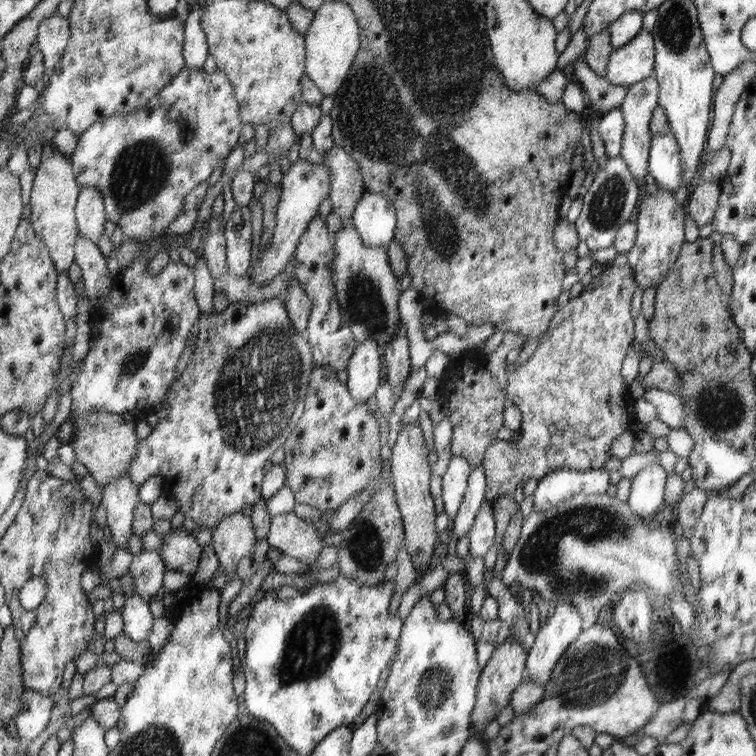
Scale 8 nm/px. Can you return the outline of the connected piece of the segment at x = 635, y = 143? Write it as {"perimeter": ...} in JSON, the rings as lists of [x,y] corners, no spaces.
{"perimeter":[[[652,74],[650,77],[646,78],[646,80],[637,82],[636,85],[629,86],[628,92],[619,108],[622,111],[625,122],[622,148],[619,155],[624,159],[632,177],[639,184],[645,184],[644,176],[647,171],[650,142],[652,138],[649,124],[654,108],[659,105],[659,92],[660,83],[658,83],[658,79]]]}

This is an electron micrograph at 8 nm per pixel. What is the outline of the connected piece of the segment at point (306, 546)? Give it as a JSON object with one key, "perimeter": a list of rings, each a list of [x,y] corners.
{"perimeter":[[[295,513],[280,514],[270,519],[266,540],[270,547],[278,548],[282,554],[296,558],[310,568],[326,544],[319,529],[310,521],[298,518]]]}

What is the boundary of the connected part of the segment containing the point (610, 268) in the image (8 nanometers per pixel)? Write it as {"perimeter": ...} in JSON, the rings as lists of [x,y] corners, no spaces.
{"perimeter":[[[628,263],[623,266],[607,265],[603,267],[603,270],[592,279],[592,281],[586,285],[582,293],[576,298],[569,300],[568,304],[558,310],[558,313],[553,317],[553,321],[550,322],[549,329],[540,338],[540,343],[536,348],[536,351],[518,368],[505,363],[504,367],[507,374],[506,384],[506,397],[510,398],[514,405],[518,406],[522,414],[521,427],[518,430],[518,442],[512,444],[509,440],[497,439],[489,447],[485,454],[485,461],[482,467],[484,467],[484,473],[486,473],[486,504],[492,502],[498,496],[504,494],[512,494],[521,482],[528,480],[529,478],[536,478],[540,480],[549,473],[560,469],[570,469],[575,471],[587,471],[604,468],[606,460],[612,457],[610,450],[612,441],[618,437],[618,435],[631,430],[634,424],[637,424],[636,413],[632,410],[632,400],[630,396],[626,394],[626,388],[622,384],[622,376],[620,376],[620,366],[626,358],[626,352],[630,348],[630,342],[634,340],[634,318],[632,318],[632,296],[634,296],[634,290],[636,290],[636,282],[634,282],[634,269]]]}

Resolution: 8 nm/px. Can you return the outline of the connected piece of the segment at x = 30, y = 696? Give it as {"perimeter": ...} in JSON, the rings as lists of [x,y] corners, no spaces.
{"perimeter":[[[25,690],[21,697],[22,709],[14,718],[20,740],[27,744],[49,726],[54,701],[51,696]]]}

